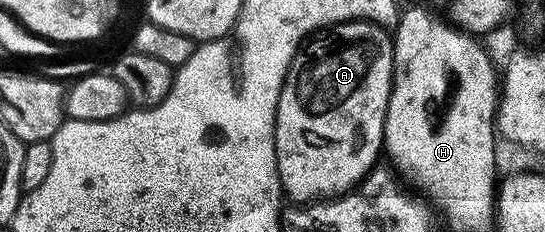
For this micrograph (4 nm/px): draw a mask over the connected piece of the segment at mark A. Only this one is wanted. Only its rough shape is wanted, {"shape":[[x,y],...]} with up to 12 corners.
{"shape":[[315,31],[275,113],[292,203],[338,198],[380,161],[395,39]]}

